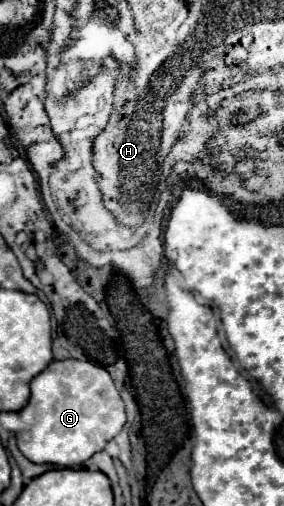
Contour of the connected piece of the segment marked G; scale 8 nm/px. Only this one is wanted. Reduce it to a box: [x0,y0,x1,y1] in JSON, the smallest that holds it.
[16,359,126,467]

